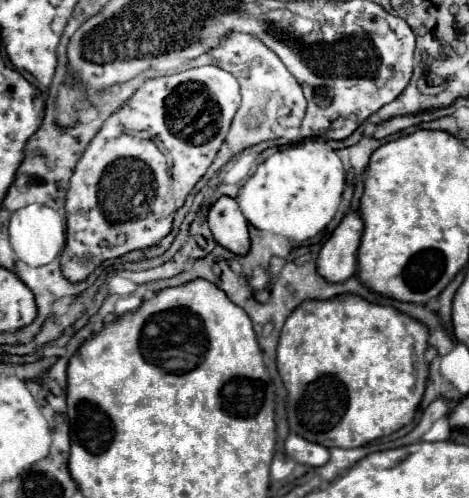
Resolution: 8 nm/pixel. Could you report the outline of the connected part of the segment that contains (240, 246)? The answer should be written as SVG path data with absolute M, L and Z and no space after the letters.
M220 197L208 211L208 225L218 245L236 255L246 255L250 247L248 221L242 215L236 199Z

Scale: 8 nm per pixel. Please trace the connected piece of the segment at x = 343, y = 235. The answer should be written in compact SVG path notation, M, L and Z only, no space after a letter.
M348 213L340 225L334 229L330 239L322 245L318 255L318 273L340 283L356 273L356 251L360 247L360 237L364 231L364 221L358 213Z

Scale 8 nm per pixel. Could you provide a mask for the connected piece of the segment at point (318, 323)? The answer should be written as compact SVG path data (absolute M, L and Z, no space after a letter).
M346 293L344 297L332 297L328 301L302 301L286 319L282 331L280 331L280 343L278 343L278 371L280 377L288 389L288 401L286 401L286 411L288 411L288 423L290 423L290 431L324 447L342 447L342 449L352 449L352 447L360 447L366 445L374 439L392 435L394 431L398 431L400 427L412 423L416 409L422 401L424 389L426 389L426 381L428 381L428 363L424 359L428 347L428 327L424 323L420 323L418 319L400 313L398 309L394 309L392 305L378 305L378 303L370 303L362 297L356 297L352 293Z

